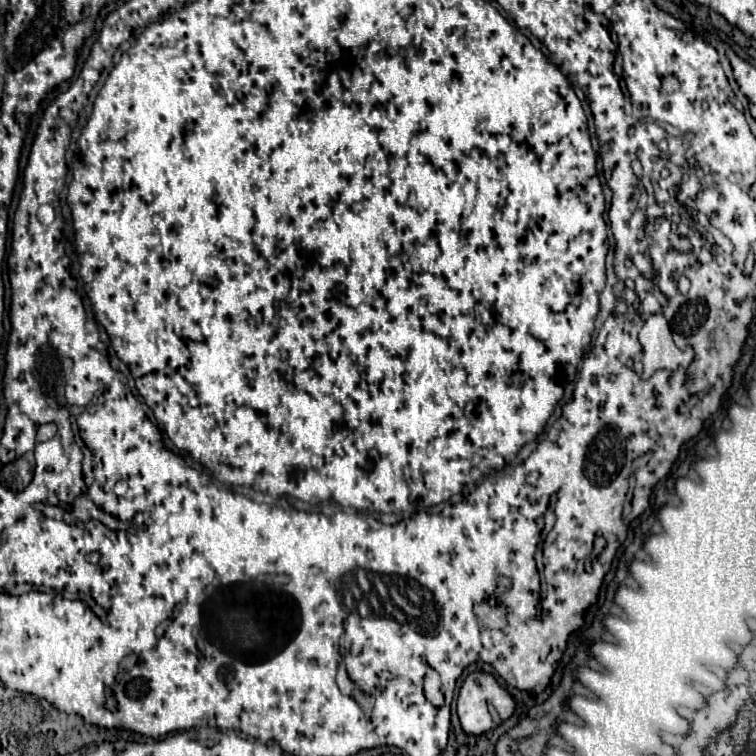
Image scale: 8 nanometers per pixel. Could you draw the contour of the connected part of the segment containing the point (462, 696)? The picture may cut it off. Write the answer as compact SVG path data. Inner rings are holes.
M474 672L470 674L462 688L460 688L460 694L458 694L458 718L460 718L460 726L466 734L474 734L474 736L480 736L480 734L486 734L490 730L494 730L498 724L502 724L504 720L508 720L512 716L516 708L516 702L512 700L512 696L502 690L498 686L498 682L494 680L494 676L486 674L486 672Z

